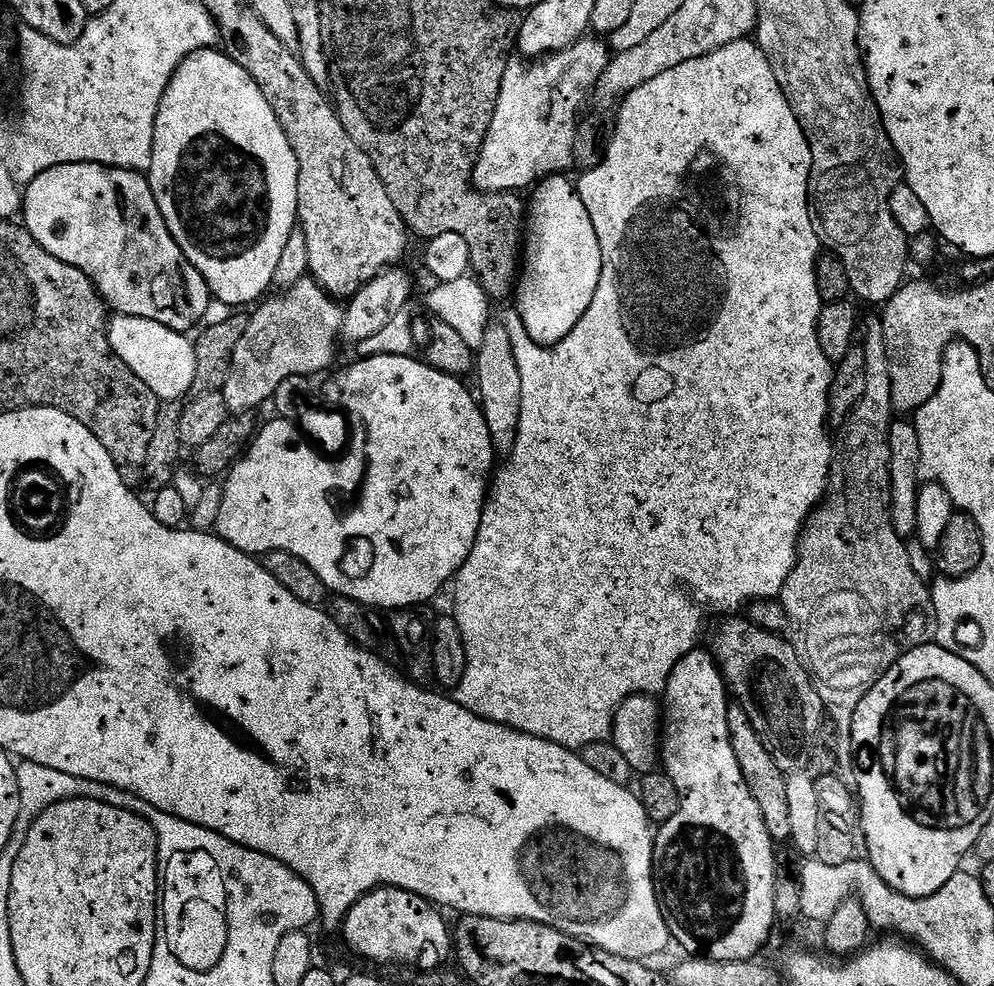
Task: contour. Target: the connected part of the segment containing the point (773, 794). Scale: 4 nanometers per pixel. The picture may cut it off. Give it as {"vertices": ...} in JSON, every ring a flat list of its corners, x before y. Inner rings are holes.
{"vertices":[[738,706,729,707,728,725,732,735,734,756,738,758,738,764,746,778,746,784,750,786,750,792,754,794,754,798,758,802,758,810,762,810,762,822,766,822,766,830,770,834,770,838,773,842,791,841,790,809,788,794,786,794,788,776,780,769,778,762,774,762,774,758,770,754,770,750,766,750,762,738,758,738,750,718,746,716,746,710,742,710]]}

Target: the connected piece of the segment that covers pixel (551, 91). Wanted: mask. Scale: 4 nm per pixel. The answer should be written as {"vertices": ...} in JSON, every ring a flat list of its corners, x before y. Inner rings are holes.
{"vertices":[[575,47,550,56,525,62,513,59,502,78,502,90,498,94,498,106,490,122,488,137,472,171,472,183,479,192,515,192,520,188,531,189,550,176,567,173,575,162,575,140,580,107,595,93,596,84,604,73,604,64,576,64]]}

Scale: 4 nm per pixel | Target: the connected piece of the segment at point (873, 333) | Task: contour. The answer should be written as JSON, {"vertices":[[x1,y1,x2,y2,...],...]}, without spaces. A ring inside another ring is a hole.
{"vertices":[[879,315,872,316,868,325,862,328,862,347,866,354,866,394,862,394,862,402,849,414,839,429,840,437,834,440,832,454,832,469,828,479,828,490,824,493,824,499,820,501,815,512,808,517,808,523,804,525,804,531,800,534,800,548,796,552,796,565,786,578,784,588,778,597,779,602,785,607,789,615,789,626,794,643,803,657,805,668,812,675,812,685,818,690,818,694,824,703,827,719,832,720,832,728,841,732,843,736,851,737,854,714,858,710,858,702,866,698,871,688,886,675,898,662,900,656,905,656,912,648,921,648,923,644,931,644,938,636,938,608,937,601,932,598,931,587,915,574,910,564,908,545,894,530,892,521,892,479,890,478,890,430,894,423,894,409,892,407,892,386,890,384,890,358,886,358,886,338,884,337,884,325]]}

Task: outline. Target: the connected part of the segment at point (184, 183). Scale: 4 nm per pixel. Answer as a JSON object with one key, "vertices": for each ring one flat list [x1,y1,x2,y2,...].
{"vertices":[[203,48,200,52,191,52,182,62,182,66,178,66,160,103,154,126,152,165,148,167,146,175,154,198,158,202,158,210,162,210,162,218,170,234,178,242,188,261,200,271,202,278,208,283,209,293,215,299,231,306,252,303,255,305,269,291,267,288,273,287,274,270,278,270,278,258,282,258,282,250,286,250,290,234,298,228,298,158,270,102,266,102,254,78,250,78,248,71,238,62,234,62,231,56,216,48]]}

